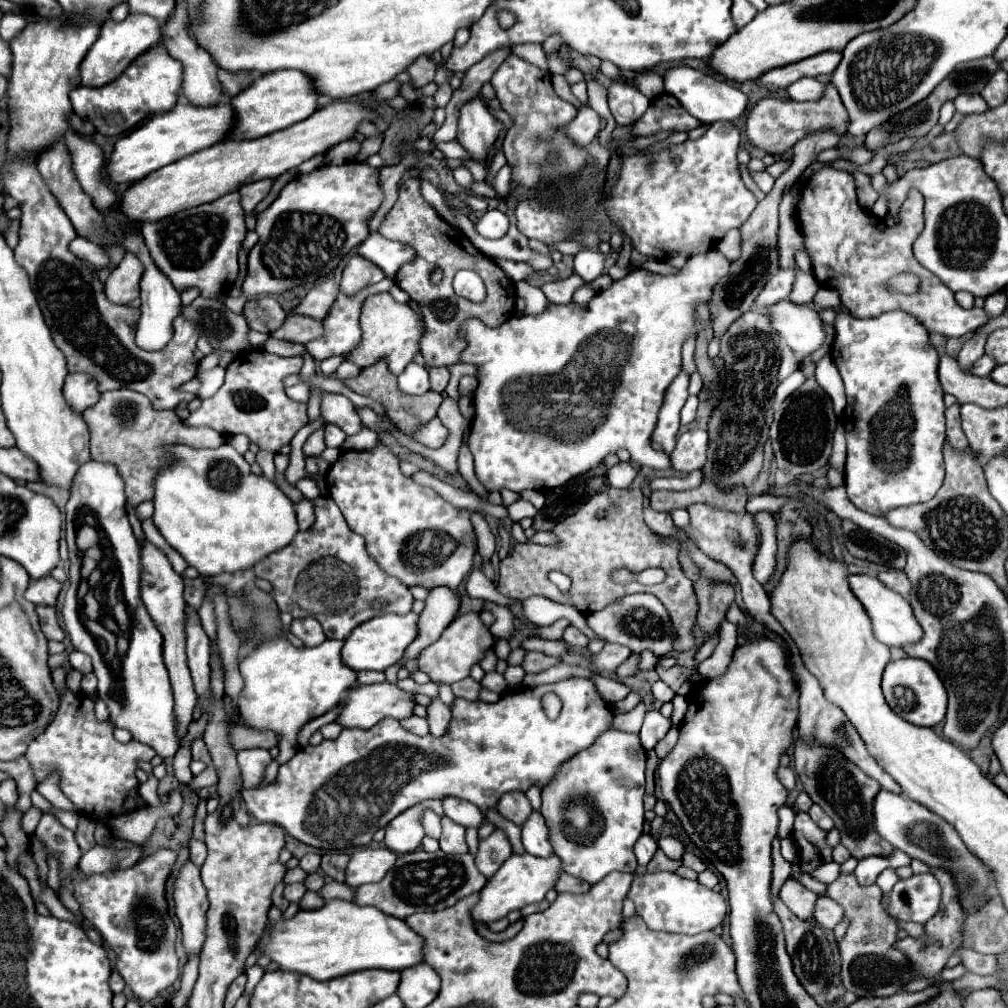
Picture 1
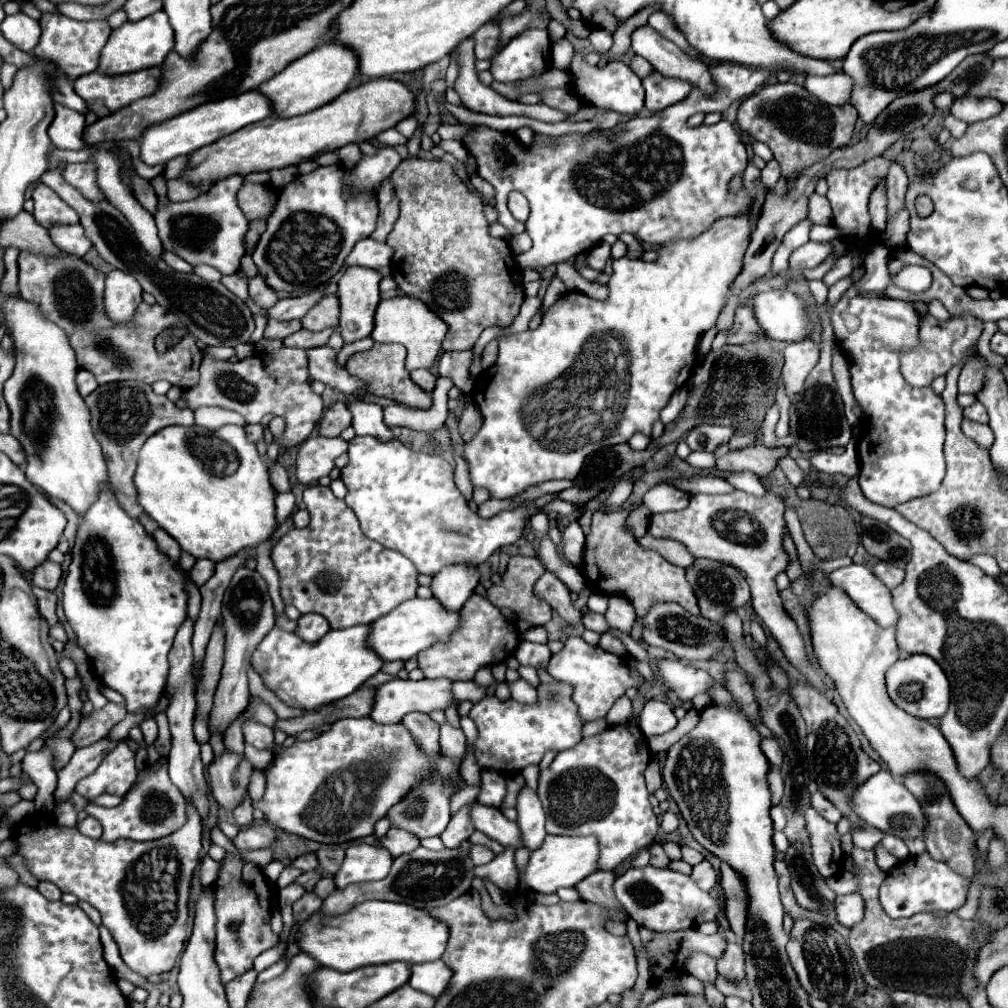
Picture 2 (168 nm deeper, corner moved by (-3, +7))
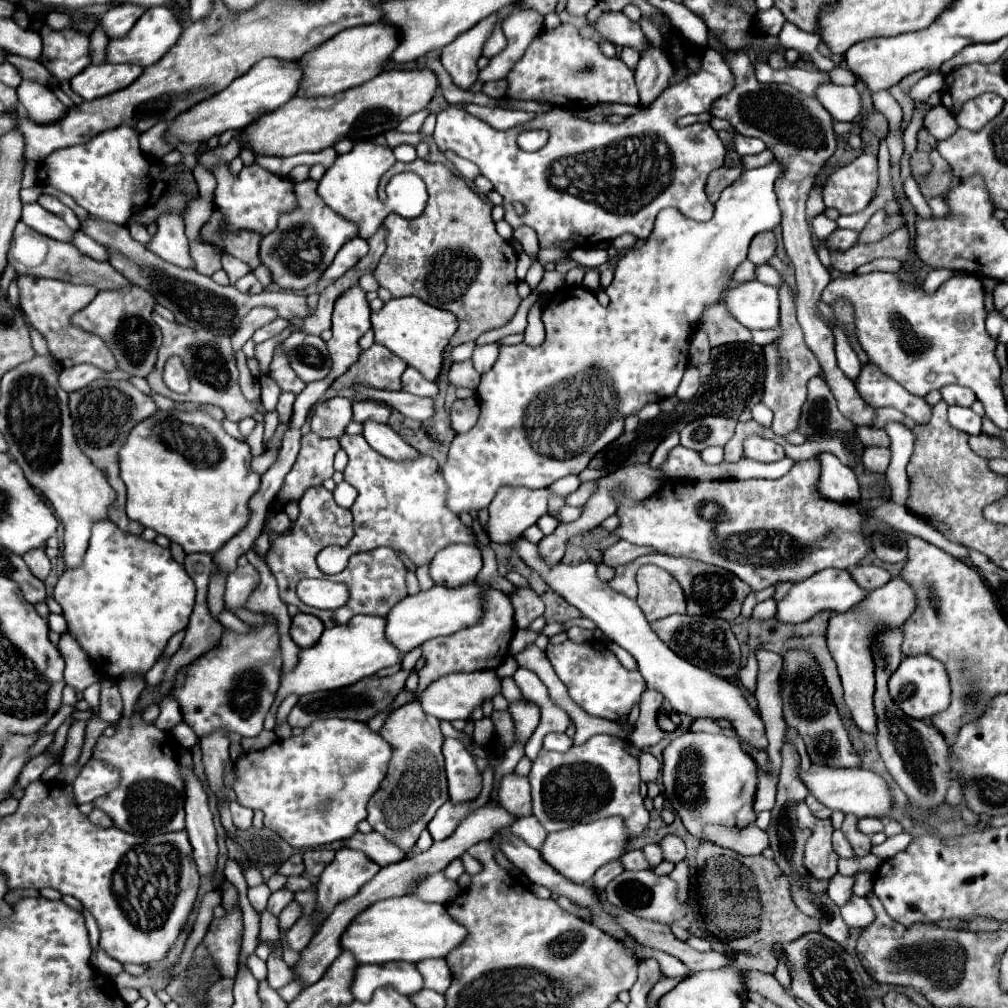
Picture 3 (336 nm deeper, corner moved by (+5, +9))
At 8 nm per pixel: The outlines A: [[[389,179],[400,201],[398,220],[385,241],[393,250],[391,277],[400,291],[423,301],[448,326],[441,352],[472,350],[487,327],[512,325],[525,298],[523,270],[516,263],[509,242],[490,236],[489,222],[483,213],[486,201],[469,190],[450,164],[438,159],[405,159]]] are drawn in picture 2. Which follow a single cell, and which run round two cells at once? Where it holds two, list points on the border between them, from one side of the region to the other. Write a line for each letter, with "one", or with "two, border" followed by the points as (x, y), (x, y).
A: one

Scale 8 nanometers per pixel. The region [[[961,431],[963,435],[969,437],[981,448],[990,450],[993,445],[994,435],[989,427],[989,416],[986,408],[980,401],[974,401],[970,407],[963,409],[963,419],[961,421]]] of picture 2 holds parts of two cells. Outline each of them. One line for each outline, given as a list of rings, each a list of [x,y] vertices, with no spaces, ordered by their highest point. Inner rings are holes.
[[[974,401],[970,407],[966,407],[963,409],[963,416],[970,419],[971,421],[975,421],[975,423],[980,424],[989,424],[989,416],[986,408],[984,408],[983,404],[980,404],[980,401]]]
[[[963,416],[961,431],[969,439],[976,441],[976,444],[980,444],[981,448],[990,450],[990,447],[993,445],[994,435],[989,424],[975,423],[975,421],[971,421],[966,416]]]

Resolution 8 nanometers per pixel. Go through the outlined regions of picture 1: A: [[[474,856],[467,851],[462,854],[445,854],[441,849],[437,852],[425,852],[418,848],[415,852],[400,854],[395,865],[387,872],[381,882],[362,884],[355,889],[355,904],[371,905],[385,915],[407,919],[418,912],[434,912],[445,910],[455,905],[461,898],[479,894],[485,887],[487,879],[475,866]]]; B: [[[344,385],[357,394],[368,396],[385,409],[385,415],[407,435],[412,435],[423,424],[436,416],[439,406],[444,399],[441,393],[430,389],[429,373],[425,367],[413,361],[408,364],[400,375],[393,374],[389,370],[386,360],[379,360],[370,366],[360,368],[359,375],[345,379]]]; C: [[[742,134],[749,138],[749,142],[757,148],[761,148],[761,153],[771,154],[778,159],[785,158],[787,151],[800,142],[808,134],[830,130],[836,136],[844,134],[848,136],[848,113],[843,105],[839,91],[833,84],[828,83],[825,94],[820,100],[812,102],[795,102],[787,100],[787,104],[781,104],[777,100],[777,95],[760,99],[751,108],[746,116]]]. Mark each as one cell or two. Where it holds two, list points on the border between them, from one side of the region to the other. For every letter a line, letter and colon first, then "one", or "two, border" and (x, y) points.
A: one
B: two, border (398, 375), (397, 386), (402, 391), (420, 394), (430, 389)
C: one

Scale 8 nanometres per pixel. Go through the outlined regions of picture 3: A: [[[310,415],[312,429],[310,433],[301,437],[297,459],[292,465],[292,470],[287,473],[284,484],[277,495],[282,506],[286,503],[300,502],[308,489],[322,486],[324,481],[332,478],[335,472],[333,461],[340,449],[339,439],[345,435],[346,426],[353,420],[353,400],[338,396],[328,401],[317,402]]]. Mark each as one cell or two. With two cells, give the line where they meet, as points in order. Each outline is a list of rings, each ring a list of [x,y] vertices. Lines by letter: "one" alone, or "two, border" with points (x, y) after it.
A: two, border (311, 431), (324, 437), (338, 439)

